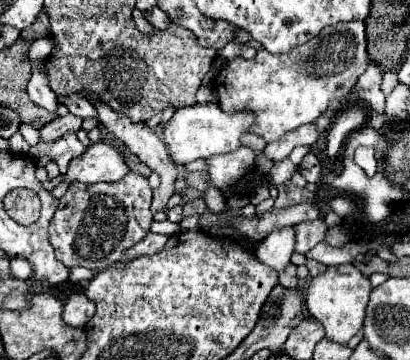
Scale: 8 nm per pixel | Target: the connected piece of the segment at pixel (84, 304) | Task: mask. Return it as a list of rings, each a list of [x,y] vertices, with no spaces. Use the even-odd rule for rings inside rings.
[[[77,292],[77,294],[71,294],[67,300],[63,320],[71,326],[81,326],[81,324],[87,324],[89,318],[93,318],[93,314],[95,314],[93,302],[83,292]]]

